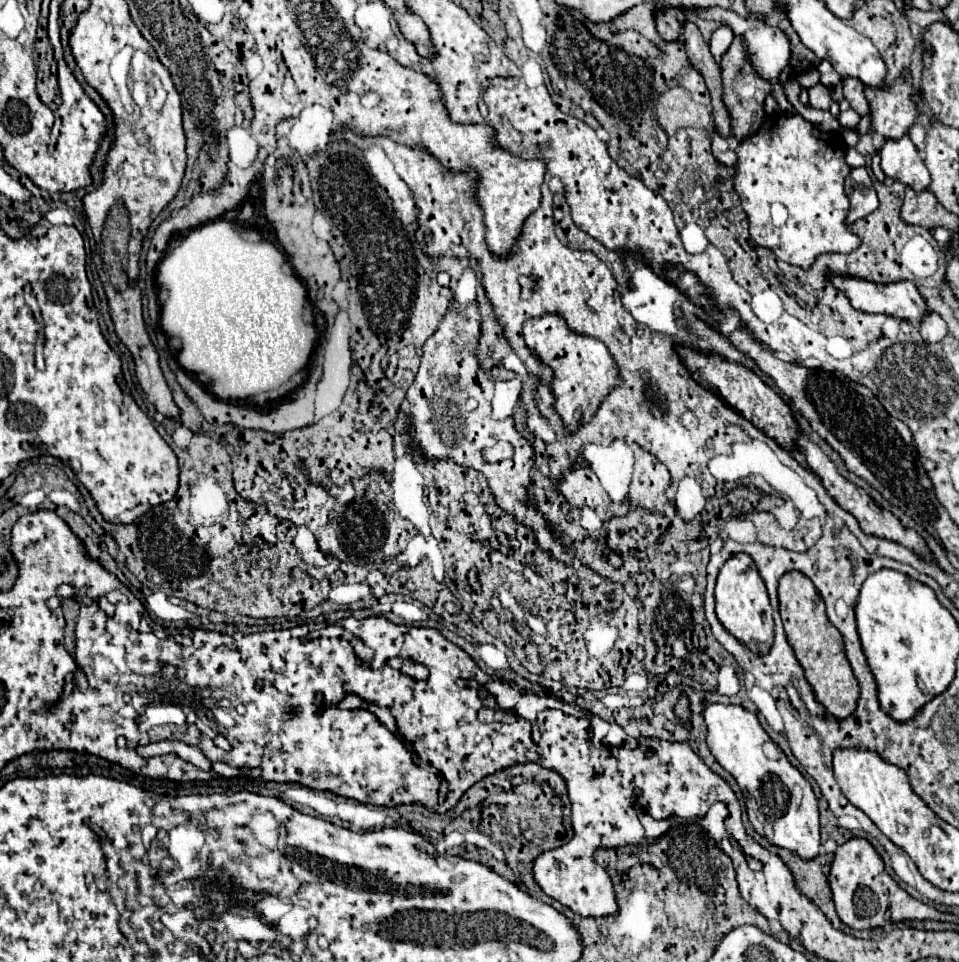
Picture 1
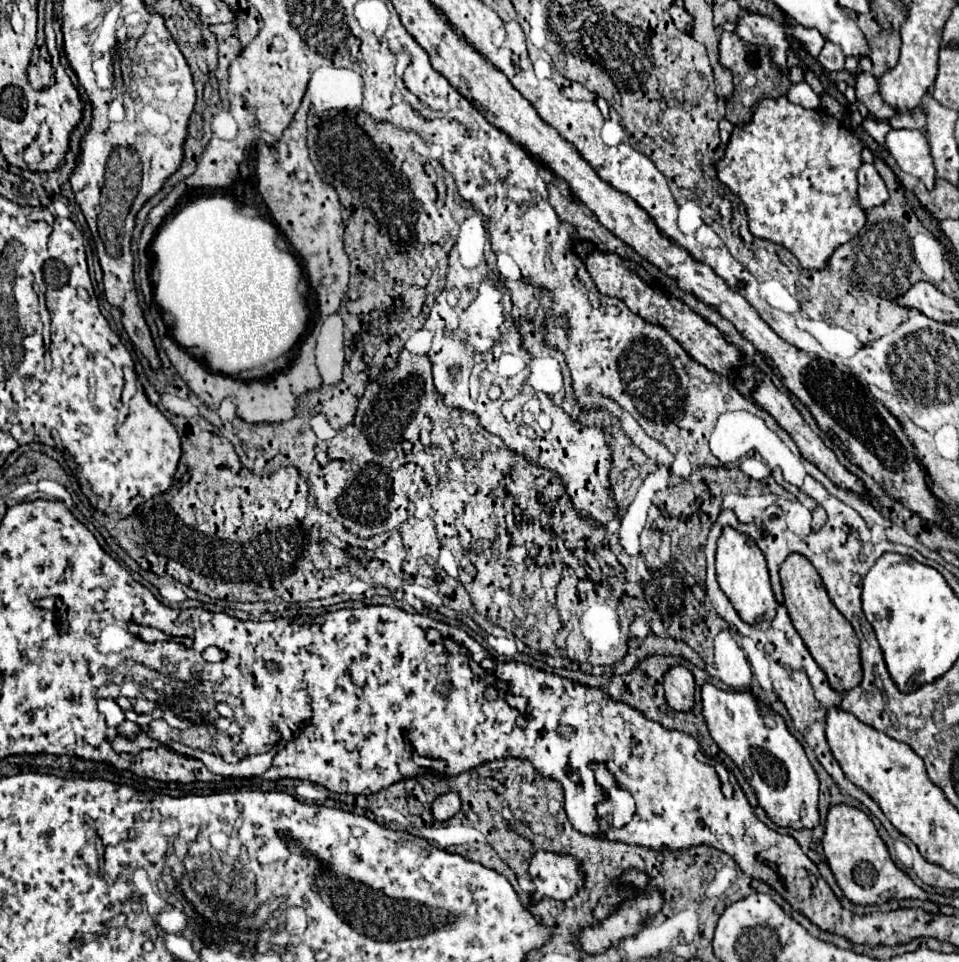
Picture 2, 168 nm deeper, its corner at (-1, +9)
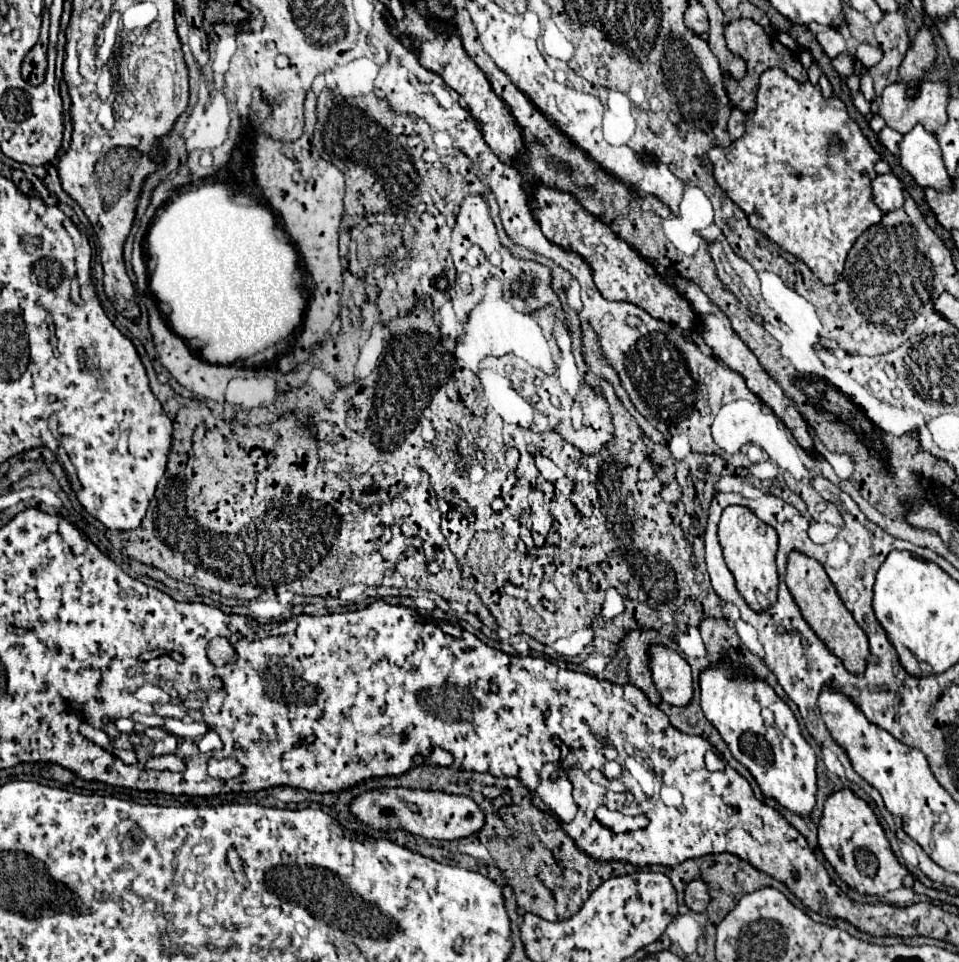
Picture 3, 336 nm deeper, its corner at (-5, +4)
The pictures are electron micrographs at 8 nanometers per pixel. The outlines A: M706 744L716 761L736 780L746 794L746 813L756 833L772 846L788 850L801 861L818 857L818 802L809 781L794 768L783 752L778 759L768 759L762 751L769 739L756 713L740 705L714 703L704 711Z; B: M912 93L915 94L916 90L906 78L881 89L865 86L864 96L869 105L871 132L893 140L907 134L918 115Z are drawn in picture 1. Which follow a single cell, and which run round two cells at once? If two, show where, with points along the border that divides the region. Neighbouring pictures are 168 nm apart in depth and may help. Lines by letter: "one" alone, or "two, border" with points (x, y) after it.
A: one
B: one

